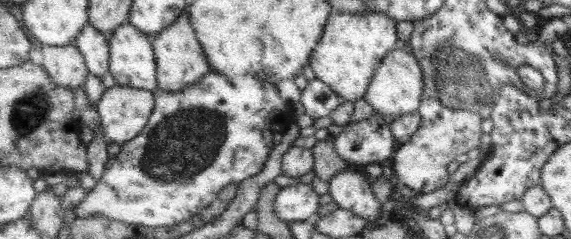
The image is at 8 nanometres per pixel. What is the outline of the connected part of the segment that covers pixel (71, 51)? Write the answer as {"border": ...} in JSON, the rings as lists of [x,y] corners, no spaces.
{"border":[[[44,44],[41,52],[42,65],[59,86],[77,89],[88,80],[90,70],[84,54],[74,44],[67,46]]]}

